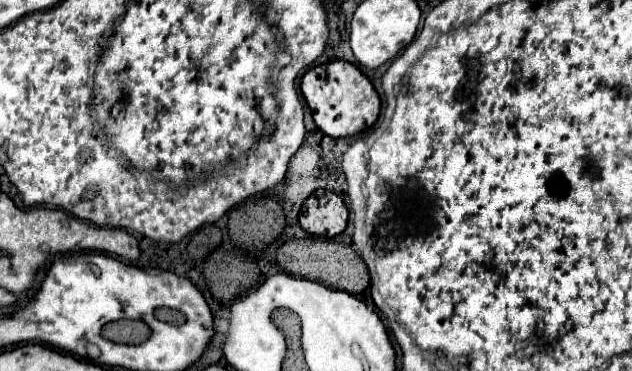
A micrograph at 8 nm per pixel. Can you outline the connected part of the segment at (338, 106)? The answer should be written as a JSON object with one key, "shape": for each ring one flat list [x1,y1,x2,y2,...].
{"shape":[[334,59,316,67,310,67,300,81,302,95,312,109,314,123,330,137,348,137,372,127,380,113,380,97,370,79,352,63]]}

